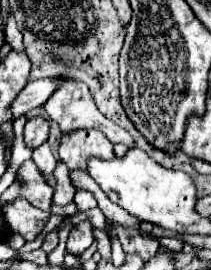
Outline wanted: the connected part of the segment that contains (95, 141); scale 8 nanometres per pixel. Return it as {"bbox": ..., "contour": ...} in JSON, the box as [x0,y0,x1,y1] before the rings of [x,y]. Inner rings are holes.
{"bbox":[60,128,112,170],"contour":[[[96,128],[92,130],[74,130],[72,134],[62,134],[60,140],[60,158],[70,170],[86,170],[88,156],[112,158],[112,142]]]}

